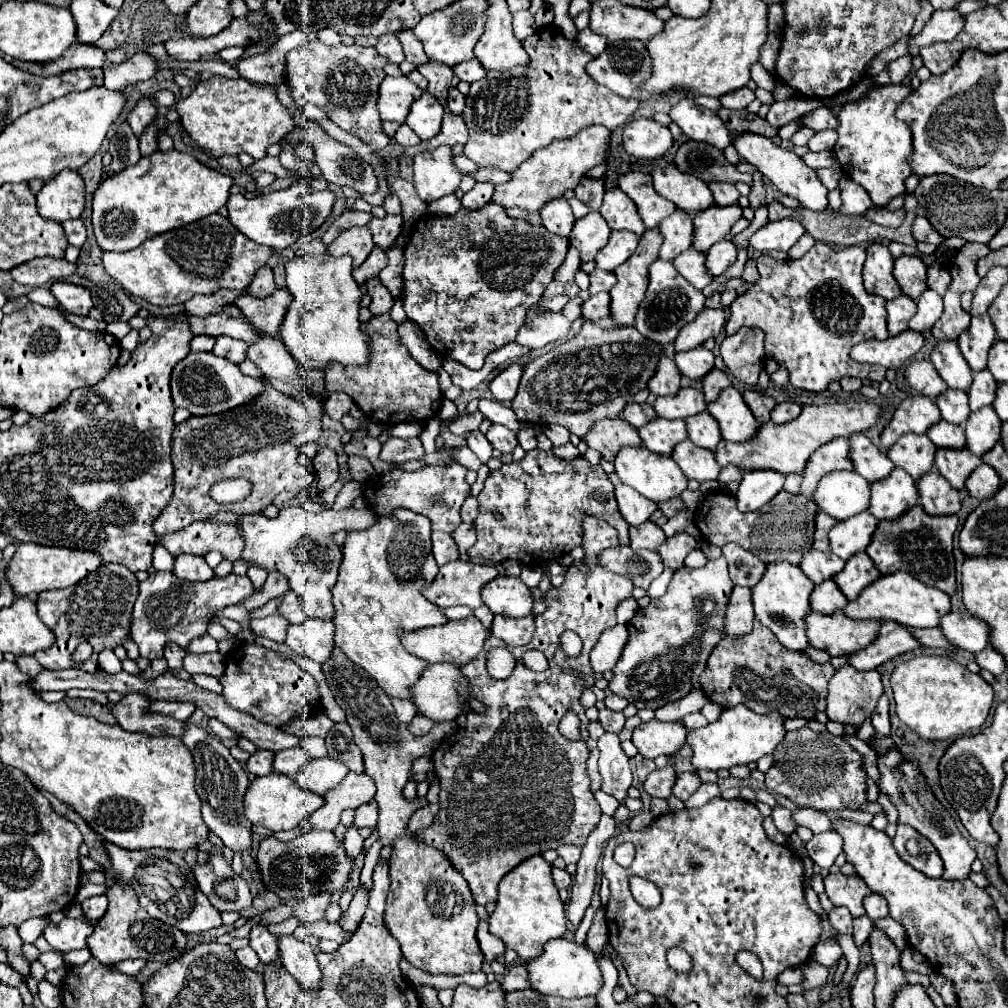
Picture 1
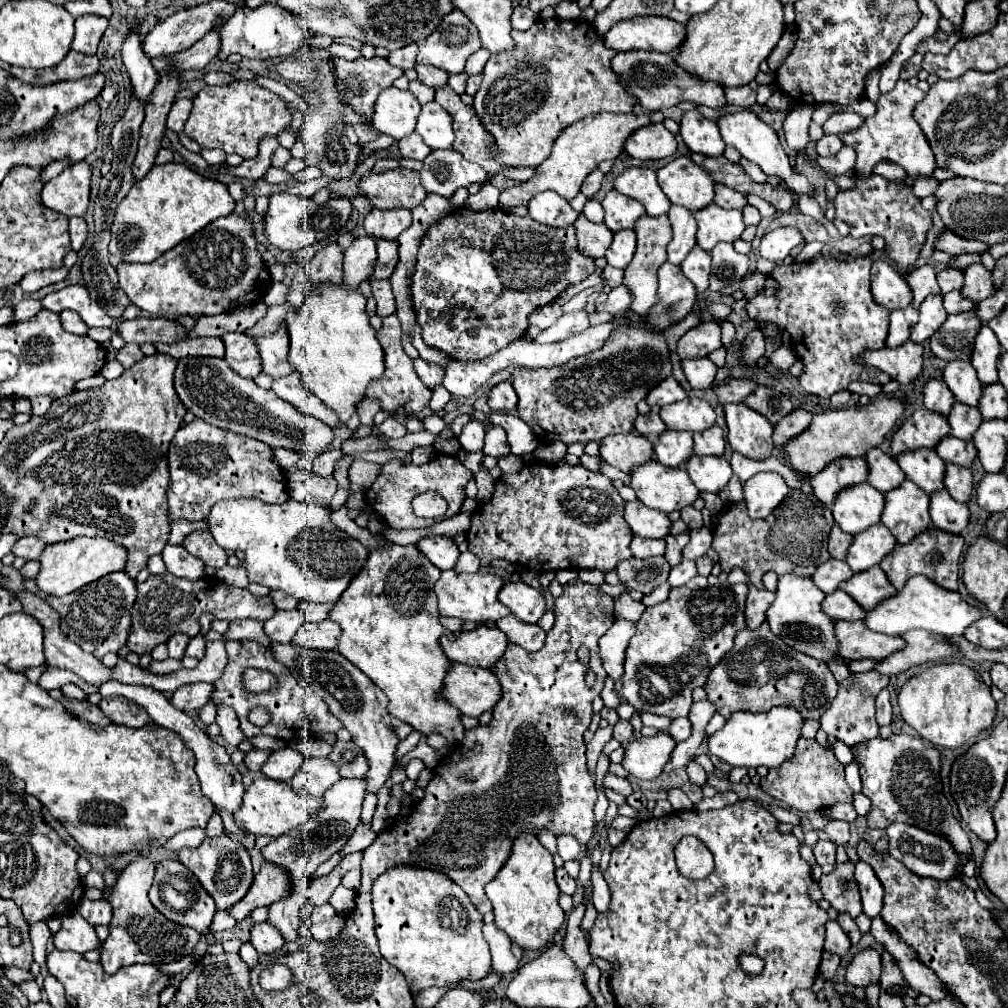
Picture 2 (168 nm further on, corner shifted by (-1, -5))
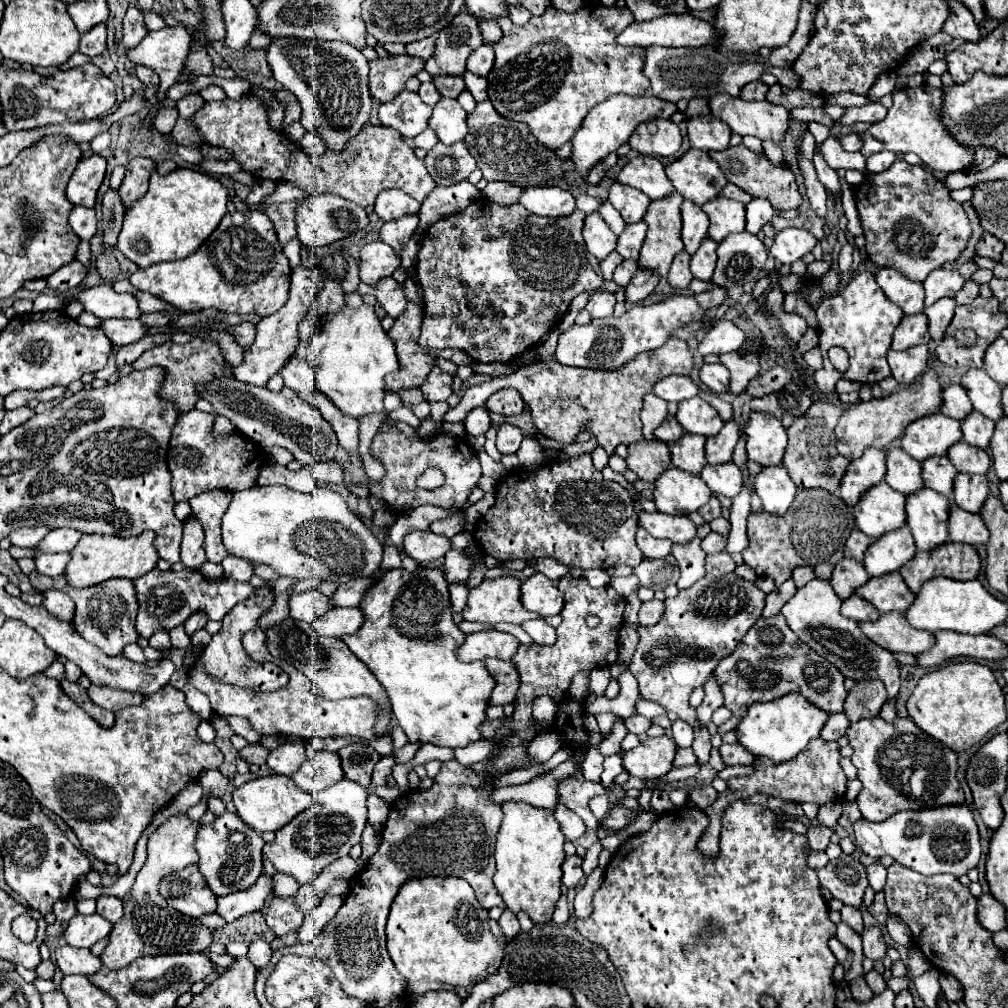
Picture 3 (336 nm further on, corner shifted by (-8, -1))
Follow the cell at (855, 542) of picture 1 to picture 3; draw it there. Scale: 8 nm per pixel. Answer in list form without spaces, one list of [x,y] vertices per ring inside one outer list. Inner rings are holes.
[[[906,526],[888,532],[886,536],[876,538],[866,554],[864,554],[864,568],[870,576],[882,576],[888,572],[898,570],[902,564],[912,560],[916,554],[916,546],[912,534]]]

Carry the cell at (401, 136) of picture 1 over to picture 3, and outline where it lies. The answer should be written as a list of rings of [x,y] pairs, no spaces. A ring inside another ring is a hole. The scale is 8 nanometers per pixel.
[[[430,128],[424,130],[422,134],[418,134],[418,136],[414,138],[414,144],[416,144],[418,148],[424,148],[424,150],[432,150],[436,142],[438,142],[438,138],[436,138],[436,134],[434,134]]]

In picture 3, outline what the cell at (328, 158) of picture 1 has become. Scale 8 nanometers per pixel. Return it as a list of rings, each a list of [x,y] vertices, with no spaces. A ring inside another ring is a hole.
[[[272,40],[266,52],[274,78],[302,102],[302,126],[320,134],[330,152],[342,154],[370,116],[368,60],[350,44],[322,40]]]

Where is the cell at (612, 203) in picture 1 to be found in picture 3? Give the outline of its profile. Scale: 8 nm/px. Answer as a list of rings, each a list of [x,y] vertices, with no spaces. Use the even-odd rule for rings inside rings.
[[[614,182],[610,186],[608,200],[622,214],[626,224],[640,222],[644,212],[646,212],[646,208],[650,206],[650,198],[646,194],[642,194],[640,190],[634,190],[630,186],[624,186],[620,182]]]

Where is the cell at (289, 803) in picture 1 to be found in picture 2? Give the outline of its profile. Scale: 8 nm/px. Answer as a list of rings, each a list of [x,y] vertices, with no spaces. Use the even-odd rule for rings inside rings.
[[[257,778],[253,780],[251,786],[245,788],[241,808],[233,814],[233,818],[235,818],[235,824],[249,834],[255,834],[255,836],[265,834],[265,836],[277,838],[297,828],[299,824],[303,824],[309,816],[313,816],[319,810],[319,806],[321,806],[321,798],[299,796],[285,782],[277,782],[271,778]]]

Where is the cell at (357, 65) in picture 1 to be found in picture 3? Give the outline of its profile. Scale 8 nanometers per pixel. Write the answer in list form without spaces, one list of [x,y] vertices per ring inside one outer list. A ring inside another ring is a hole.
[[[386,56],[370,62],[370,94],[380,102],[390,102],[408,78],[416,76],[424,68],[424,60],[416,60],[410,56]]]

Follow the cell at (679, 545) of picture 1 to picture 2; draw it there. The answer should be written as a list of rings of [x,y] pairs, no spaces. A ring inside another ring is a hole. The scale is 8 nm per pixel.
[[[705,526],[697,528],[697,530],[691,530],[691,540],[683,550],[683,558],[697,560],[697,558],[705,556],[709,548],[711,548],[711,530],[705,528]]]

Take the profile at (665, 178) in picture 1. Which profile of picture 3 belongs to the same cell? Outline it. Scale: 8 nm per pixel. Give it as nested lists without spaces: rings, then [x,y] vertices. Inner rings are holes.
[[[694,148],[666,166],[666,176],[682,198],[692,200],[698,206],[716,198],[728,182],[720,166],[704,150]]]

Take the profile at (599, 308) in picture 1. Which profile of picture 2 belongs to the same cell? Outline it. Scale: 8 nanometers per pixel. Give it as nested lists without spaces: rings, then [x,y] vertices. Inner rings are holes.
[[[621,284],[621,286],[613,288],[613,290],[607,294],[607,300],[605,300],[601,306],[597,306],[597,310],[607,310],[607,312],[611,312],[611,314],[621,314],[621,312],[625,312],[625,310],[629,308],[629,304],[631,304],[629,290]]]

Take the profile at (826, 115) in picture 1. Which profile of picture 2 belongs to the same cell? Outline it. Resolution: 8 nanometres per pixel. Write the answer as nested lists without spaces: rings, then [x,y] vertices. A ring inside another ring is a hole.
[[[833,114],[823,124],[823,130],[825,130],[825,134],[843,134],[843,132],[857,130],[863,122],[865,122],[865,118],[859,114]]]

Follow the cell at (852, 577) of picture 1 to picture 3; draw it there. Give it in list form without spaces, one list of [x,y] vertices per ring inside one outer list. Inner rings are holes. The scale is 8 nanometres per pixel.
[[[898,572],[870,578],[864,586],[856,588],[856,594],[874,604],[882,614],[894,610],[904,612],[914,600],[914,592],[904,584]]]

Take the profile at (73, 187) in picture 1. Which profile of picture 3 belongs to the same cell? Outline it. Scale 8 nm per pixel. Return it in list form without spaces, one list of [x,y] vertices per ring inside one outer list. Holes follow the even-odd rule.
[[[94,154],[90,158],[82,158],[66,186],[66,198],[70,200],[70,204],[94,208],[96,192],[104,180],[104,174],[106,160],[102,156]]]

